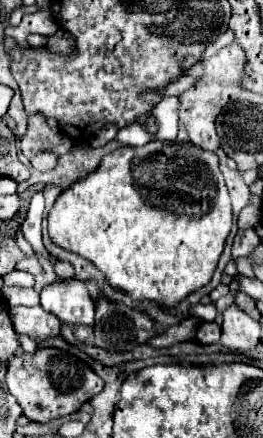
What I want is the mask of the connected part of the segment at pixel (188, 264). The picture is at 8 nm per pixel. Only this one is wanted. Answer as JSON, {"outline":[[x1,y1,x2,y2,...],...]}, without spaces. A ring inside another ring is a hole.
{"outline":[[151,140,145,146,121,146,121,148,113,150,111,154,103,156,103,160,101,160,101,164,95,172,87,174,85,178,77,180,73,186,69,186,67,190,61,192,61,196,57,198,57,202,53,204,53,208,49,212,47,222,49,222,51,240,57,246,61,246,65,250,71,250,71,252,87,258,89,262,93,262,105,274,105,278,109,280,111,286,129,292,129,296,135,298,135,300,155,300,159,304,165,304,165,306,173,308,189,292,205,286,211,280,211,276,217,268,219,256,223,252,223,244,225,244,225,240,229,236,229,230,231,230,231,202,229,202,227,186,225,186,223,174,219,170,219,160,217,160,215,152,203,150,199,146,193,146,191,142,181,142,181,140,173,140,173,142]]}

